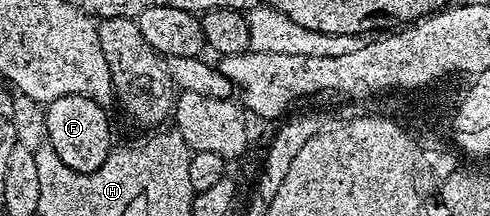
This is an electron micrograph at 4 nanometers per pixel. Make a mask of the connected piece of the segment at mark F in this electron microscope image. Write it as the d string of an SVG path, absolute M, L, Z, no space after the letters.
M82 96L55 98L47 105L45 108L47 143L54 148L55 154L64 166L70 167L73 171L88 174L99 170L99 166L107 162L114 144L105 112L106 109L102 105Z

